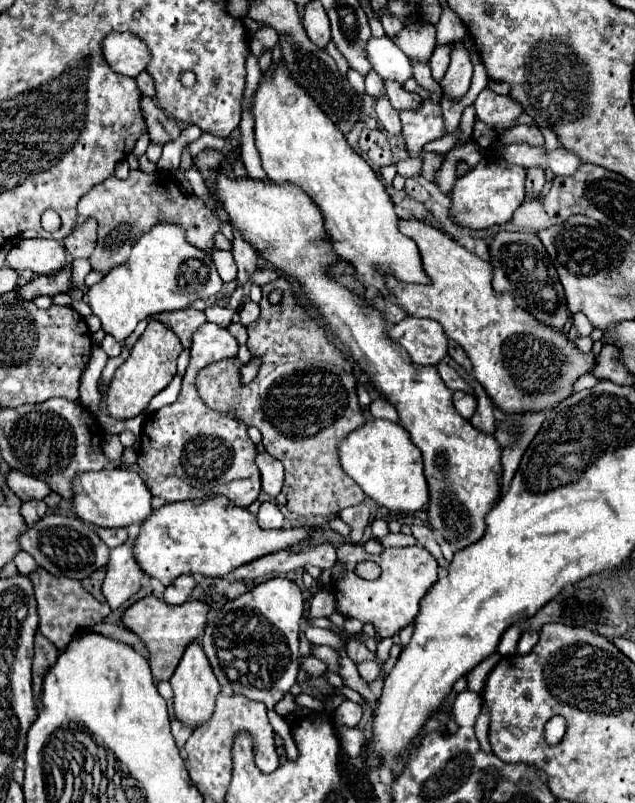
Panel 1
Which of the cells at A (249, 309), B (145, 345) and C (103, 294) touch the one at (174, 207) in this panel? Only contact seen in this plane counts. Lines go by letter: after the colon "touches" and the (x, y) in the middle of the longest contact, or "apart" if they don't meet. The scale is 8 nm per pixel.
A: apart
B: apart
C: touches (151, 228)

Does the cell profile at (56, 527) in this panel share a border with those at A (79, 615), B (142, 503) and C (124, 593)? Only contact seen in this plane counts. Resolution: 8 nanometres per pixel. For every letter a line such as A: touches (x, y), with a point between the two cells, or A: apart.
A: touches (59, 575)
B: touches (85, 520)
C: touches (108, 558)

